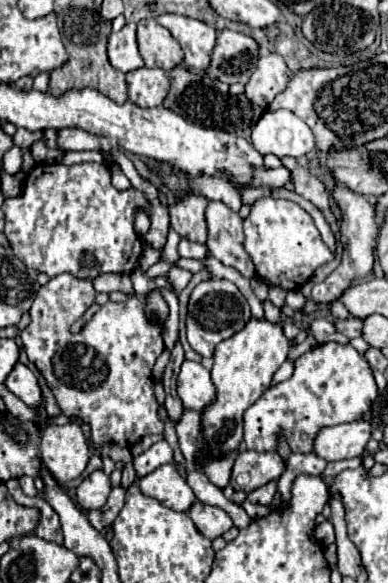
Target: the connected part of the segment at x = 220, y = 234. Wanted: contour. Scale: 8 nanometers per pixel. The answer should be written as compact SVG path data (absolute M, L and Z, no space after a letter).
M210 201L206 207L206 223L208 223L208 249L210 255L238 269L244 277L252 279L256 275L254 263L244 249L244 233L242 233L242 217L226 207L222 201Z

